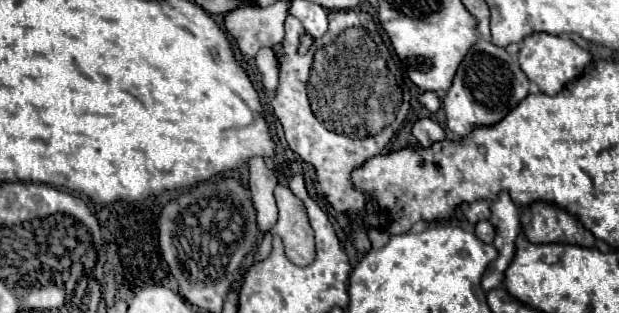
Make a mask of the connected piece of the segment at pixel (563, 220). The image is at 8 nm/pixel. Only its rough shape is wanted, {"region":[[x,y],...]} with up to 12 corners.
{"region":[[549,205],[521,207],[531,243],[595,247],[573,215]]}

